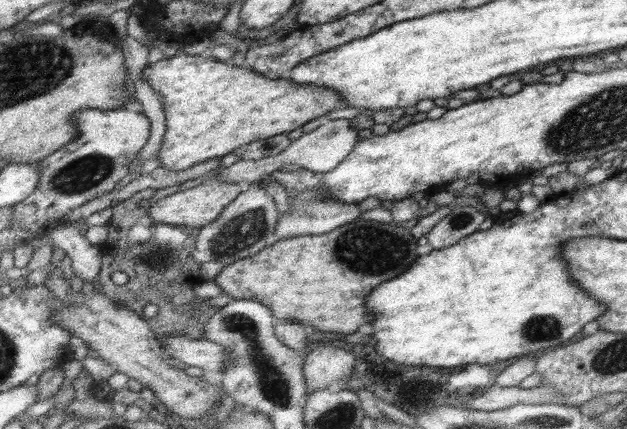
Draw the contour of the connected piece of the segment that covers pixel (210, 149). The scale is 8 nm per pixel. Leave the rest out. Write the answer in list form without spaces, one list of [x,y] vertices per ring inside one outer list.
[[[207,54],[180,55],[160,59],[146,65],[140,78],[144,80],[162,102],[165,117],[165,132],[156,152],[159,166],[165,170],[185,170],[194,164],[205,162],[233,152],[257,139],[269,138],[274,134],[288,133],[305,122],[321,118],[333,108],[345,106],[337,90],[312,84],[295,84],[283,78],[266,78],[250,68],[216,61]]]

